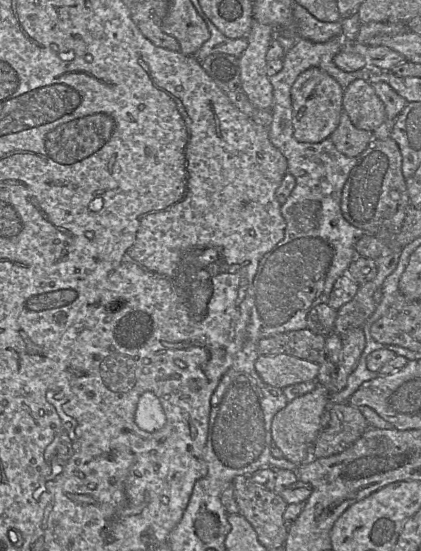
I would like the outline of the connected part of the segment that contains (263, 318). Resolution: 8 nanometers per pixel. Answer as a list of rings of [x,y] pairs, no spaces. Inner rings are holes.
[[[343,36],[333,37],[326,42],[314,42],[297,38],[294,45],[283,57],[282,69],[269,77],[273,86],[272,123],[268,128],[269,140],[287,160],[287,172],[295,178],[295,187],[287,201],[281,205],[281,214],[286,221],[285,234],[272,250],[259,262],[252,284],[252,307],[248,324],[248,337],[257,343],[278,333],[307,328],[307,315],[310,310],[327,303],[336,280],[347,273],[347,269],[357,257],[355,244],[365,232],[351,225],[341,212],[341,196],[348,175],[356,163],[356,157],[348,157],[339,152],[328,137],[318,143],[299,142],[294,137],[292,125],[291,87],[296,78],[310,67],[319,67],[329,73],[345,89],[356,79],[368,80],[369,67],[346,72],[336,66],[333,59],[344,47]]]

